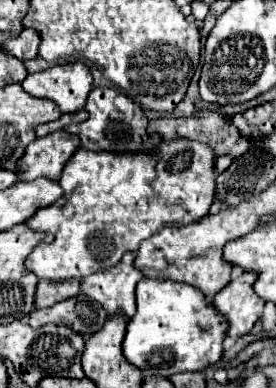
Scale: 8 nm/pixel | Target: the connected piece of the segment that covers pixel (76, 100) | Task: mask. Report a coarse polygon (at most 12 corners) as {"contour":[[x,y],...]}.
{"contour":[[84,62],[28,74],[24,90],[62,112],[84,108],[92,74]]}

